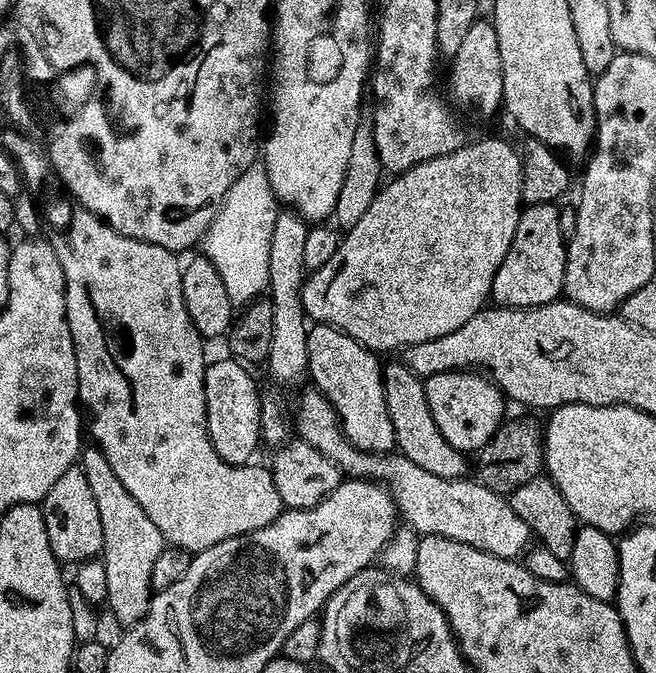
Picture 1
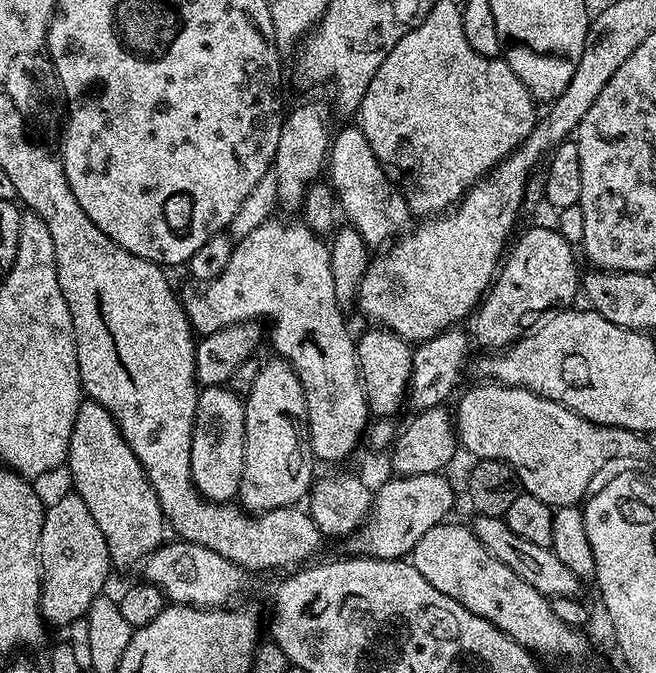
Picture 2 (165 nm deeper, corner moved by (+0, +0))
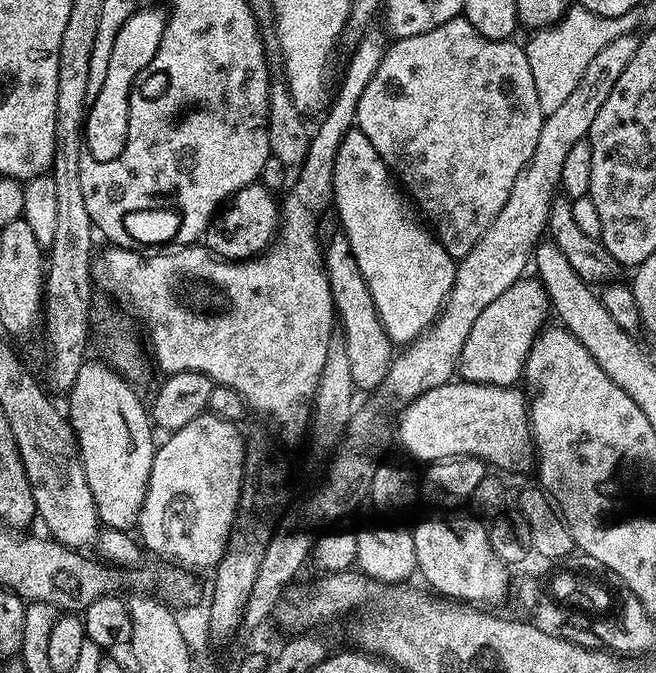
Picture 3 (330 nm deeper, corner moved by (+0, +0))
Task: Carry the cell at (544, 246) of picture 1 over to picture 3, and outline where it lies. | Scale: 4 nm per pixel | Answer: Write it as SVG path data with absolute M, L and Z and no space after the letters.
M522 278L510 286L510 290L502 290L482 314L470 326L470 334L466 334L466 342L462 342L462 354L458 365L459 379L469 384L489 384L511 388L521 383L524 375L524 363L532 352L536 337L545 327L544 319L550 316L548 295L539 280Z

